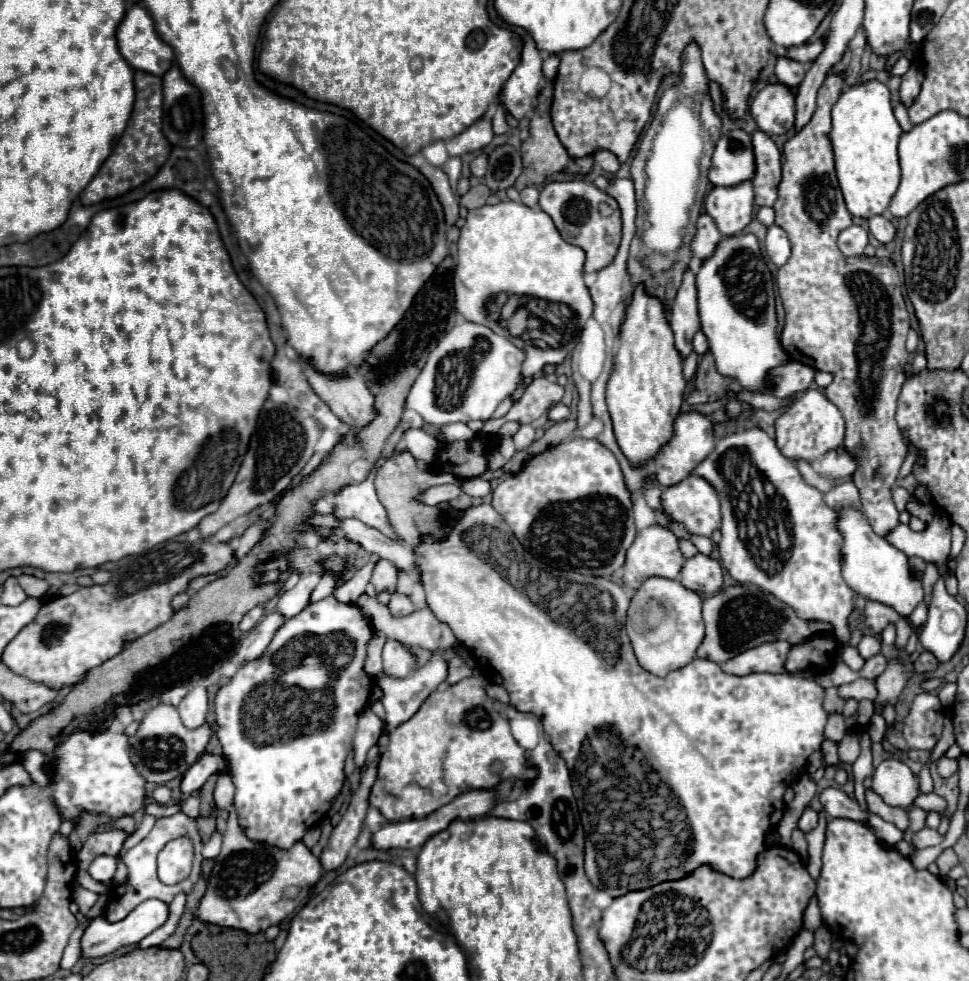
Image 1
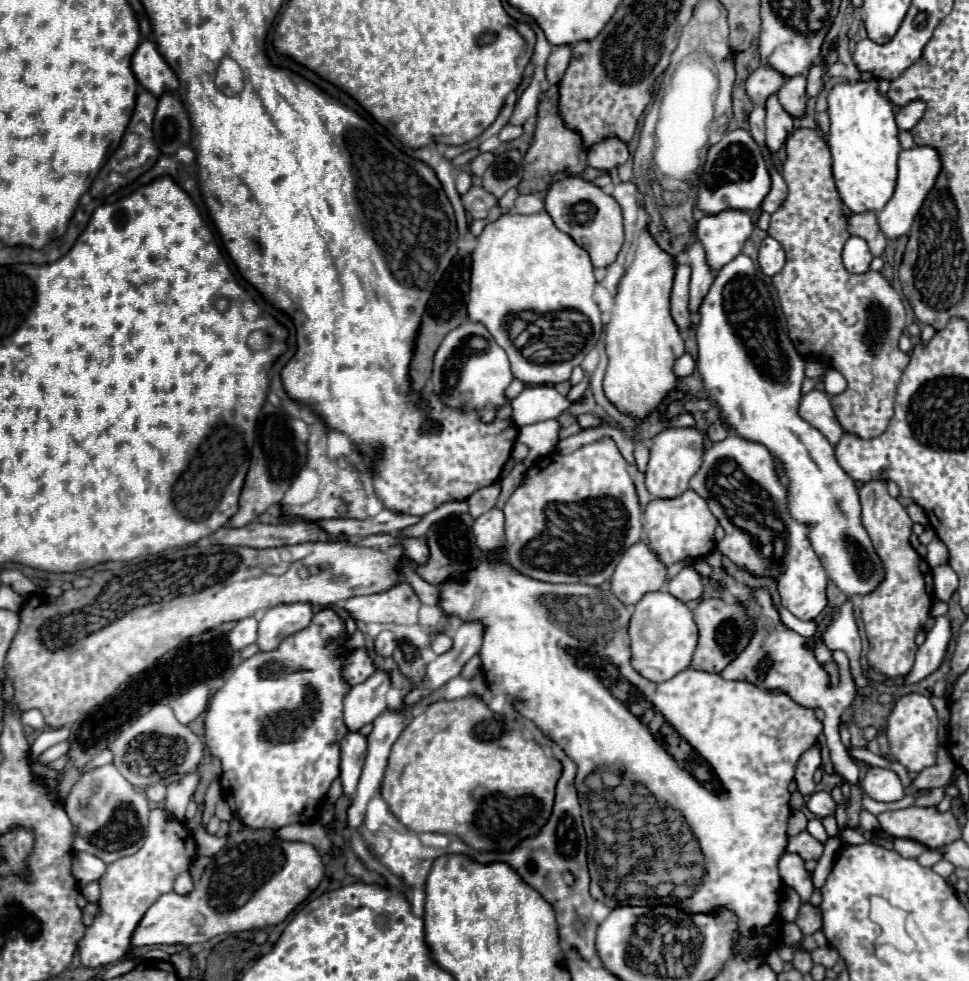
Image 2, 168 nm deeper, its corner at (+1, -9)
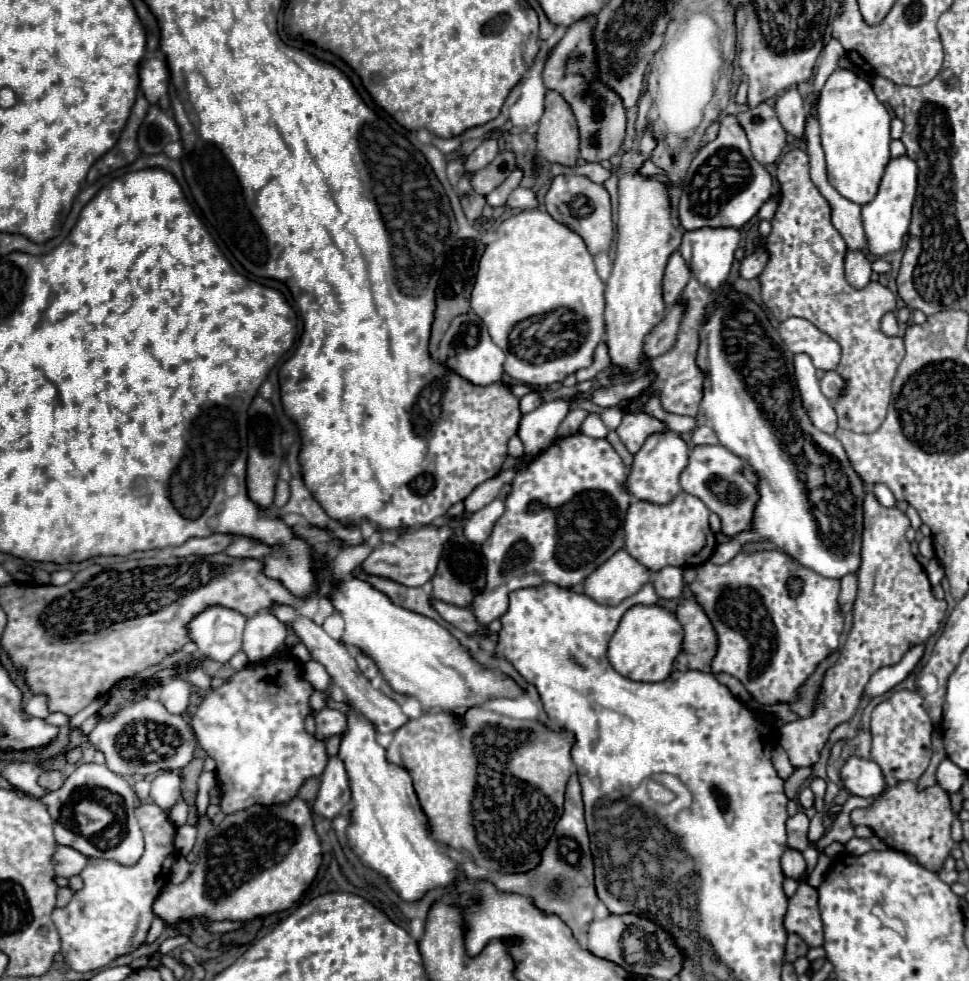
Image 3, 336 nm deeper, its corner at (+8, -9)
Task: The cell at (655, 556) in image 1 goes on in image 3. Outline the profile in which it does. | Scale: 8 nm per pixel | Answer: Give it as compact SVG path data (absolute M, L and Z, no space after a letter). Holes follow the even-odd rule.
M619 550L585 578L583 592L597 604L617 606L625 598L639 592L649 578L649 568L643 568L643 564L639 564L625 550Z

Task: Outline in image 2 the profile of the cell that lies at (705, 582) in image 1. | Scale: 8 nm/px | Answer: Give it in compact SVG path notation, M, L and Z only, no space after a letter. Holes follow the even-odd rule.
M684 566L682 572L668 582L668 592L682 602L698 600L704 592L702 580L704 578L694 570L694 566Z

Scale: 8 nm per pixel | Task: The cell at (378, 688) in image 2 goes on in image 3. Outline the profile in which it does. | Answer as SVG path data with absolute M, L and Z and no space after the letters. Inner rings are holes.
M323 708L319 714L315 714L315 738L317 740L327 740L339 732L343 732L343 714L341 712Z

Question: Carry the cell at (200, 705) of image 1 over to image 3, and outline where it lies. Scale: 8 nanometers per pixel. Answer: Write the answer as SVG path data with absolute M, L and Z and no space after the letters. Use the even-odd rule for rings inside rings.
M171 680L161 688L161 702L171 714L183 714L189 704L191 684L187 680Z

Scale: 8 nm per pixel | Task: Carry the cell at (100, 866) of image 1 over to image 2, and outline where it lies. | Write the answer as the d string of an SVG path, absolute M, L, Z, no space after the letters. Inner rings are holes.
M74 852L72 876L78 880L78 886L84 888L90 882L98 882L106 872L106 862L98 860L88 852Z

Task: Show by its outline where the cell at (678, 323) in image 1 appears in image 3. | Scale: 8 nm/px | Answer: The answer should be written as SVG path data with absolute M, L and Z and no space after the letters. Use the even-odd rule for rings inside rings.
M673 252L667 262L665 276L663 276L663 300L667 306L675 304L675 300L683 292L685 284L689 282L689 278L691 278L691 270L689 270L687 262L683 260L683 256L679 252Z

